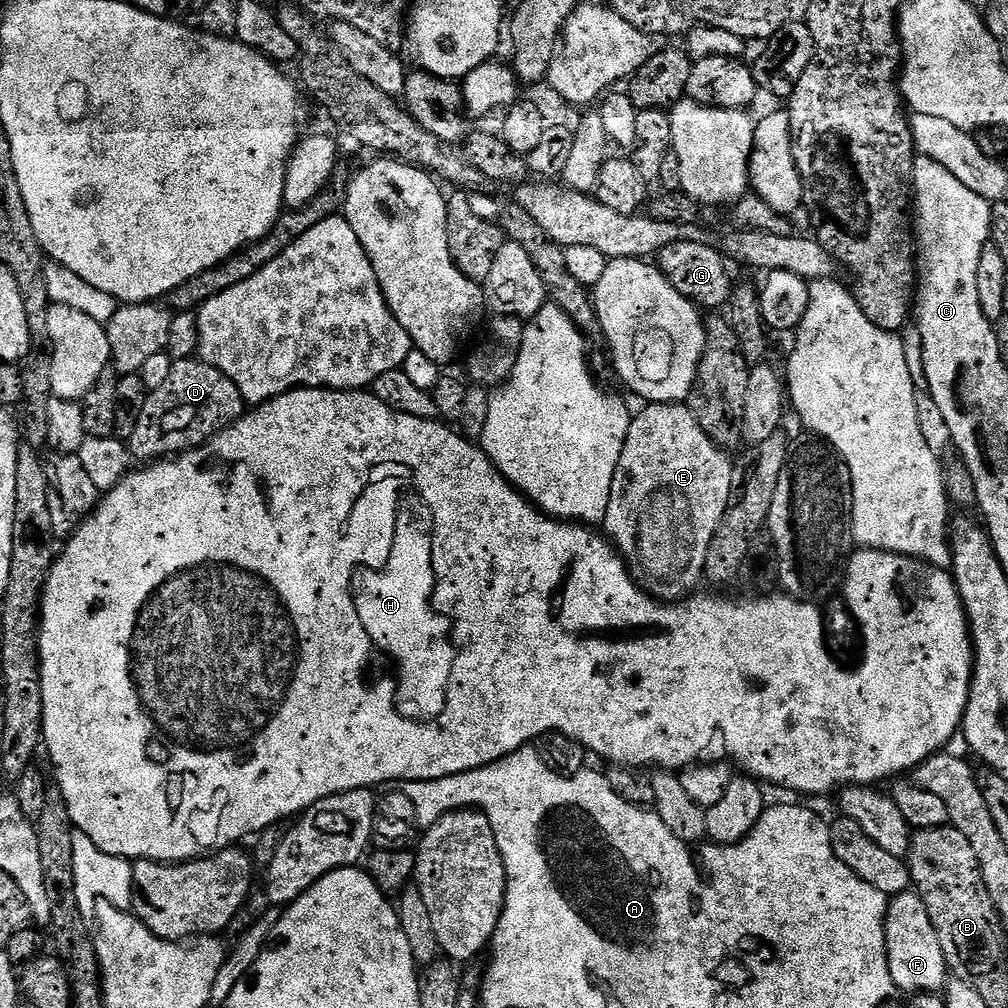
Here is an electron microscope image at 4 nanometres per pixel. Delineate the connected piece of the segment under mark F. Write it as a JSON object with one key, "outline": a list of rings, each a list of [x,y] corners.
{"outline":[[[909,890],[891,897],[888,917],[884,920],[884,933],[890,972],[901,993],[940,994],[945,991],[950,973],[942,954],[942,942],[938,942],[934,922],[930,922],[930,914],[915,891]]]}

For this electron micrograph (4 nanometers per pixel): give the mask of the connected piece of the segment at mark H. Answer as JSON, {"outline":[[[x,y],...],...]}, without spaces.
{"outline":[[[408,510],[401,511],[396,518],[394,546],[386,566],[379,570],[364,570],[354,581],[354,599],[358,618],[366,626],[366,634],[377,649],[380,648],[400,667],[398,679],[398,711],[409,718],[419,718],[428,722],[439,714],[450,700],[452,674],[456,667],[457,645],[450,635],[450,621],[447,615],[432,609],[432,591],[436,588],[436,568],[432,565],[432,536],[416,521],[416,516]]]}

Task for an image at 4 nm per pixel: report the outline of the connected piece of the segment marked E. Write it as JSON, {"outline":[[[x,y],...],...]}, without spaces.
{"outline":[[[649,403],[633,415],[602,528],[625,561],[652,580],[646,584],[649,596],[661,602],[679,602],[693,595],[700,580],[702,584],[705,579],[706,550],[710,550],[710,542],[734,499],[732,460],[728,456],[731,455],[700,428],[698,417],[687,403]]]}

